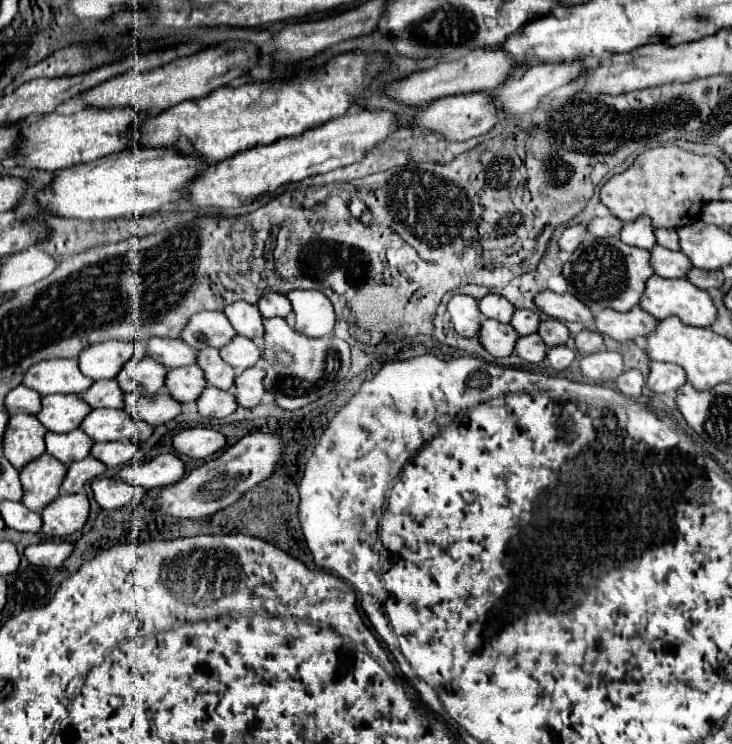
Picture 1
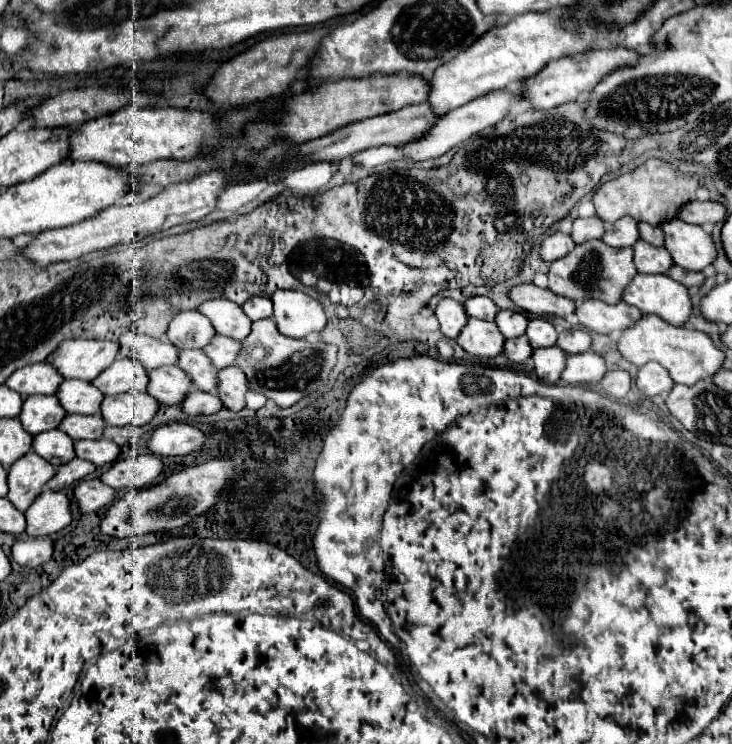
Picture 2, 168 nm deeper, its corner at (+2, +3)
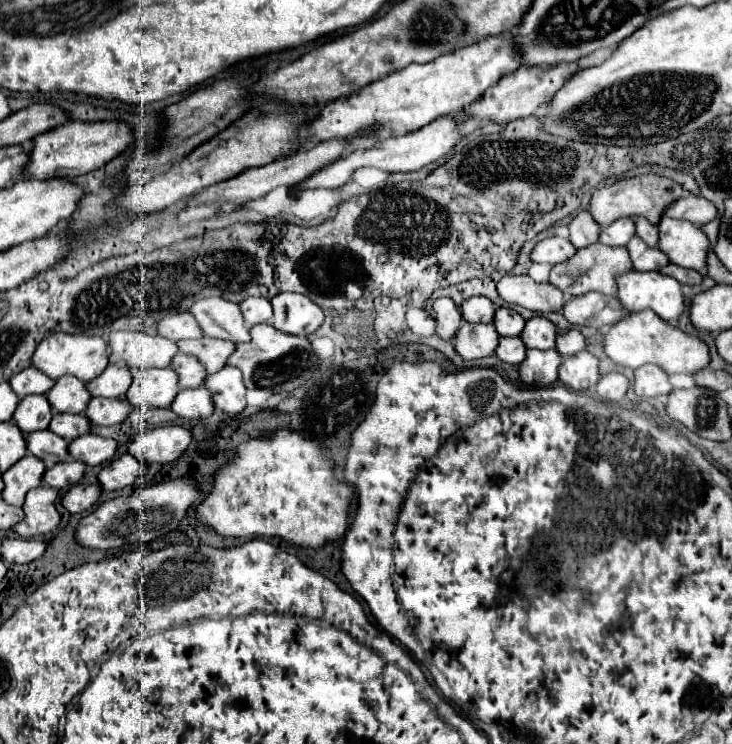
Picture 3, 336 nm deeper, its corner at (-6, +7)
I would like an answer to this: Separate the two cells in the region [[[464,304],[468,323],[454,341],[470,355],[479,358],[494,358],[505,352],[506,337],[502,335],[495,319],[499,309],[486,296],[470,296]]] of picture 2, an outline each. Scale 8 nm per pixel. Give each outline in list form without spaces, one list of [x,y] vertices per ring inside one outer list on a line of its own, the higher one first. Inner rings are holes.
[[[470,296],[464,304],[465,313],[468,318],[484,319],[484,321],[495,322],[499,309],[496,303],[486,296]]]
[[[468,318],[460,336],[454,340],[470,355],[479,358],[494,358],[505,352],[506,337],[502,335],[496,322]]]

